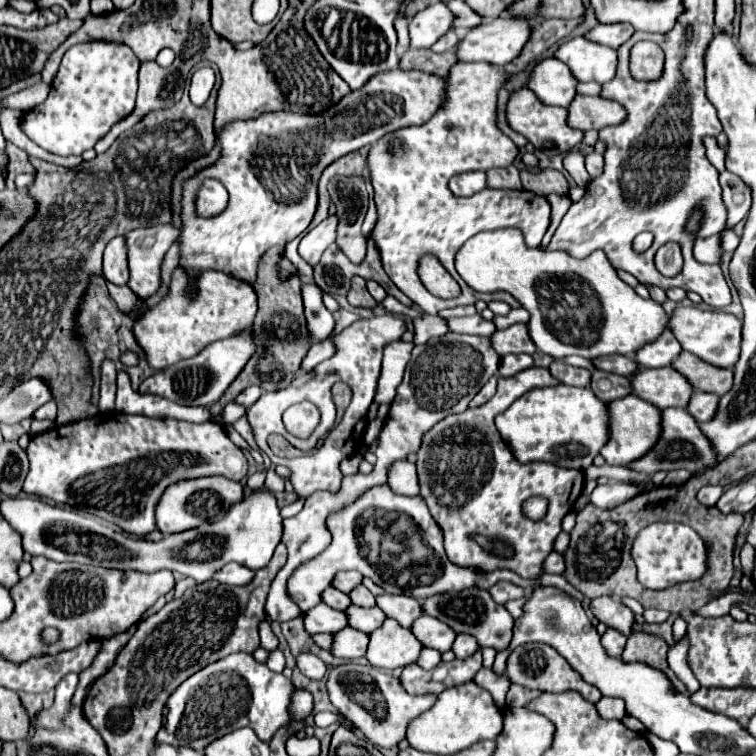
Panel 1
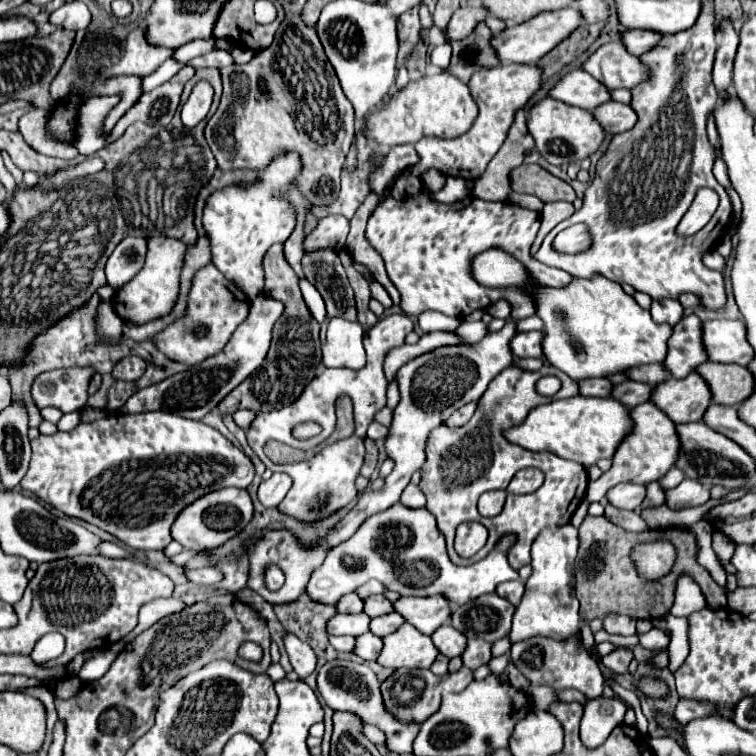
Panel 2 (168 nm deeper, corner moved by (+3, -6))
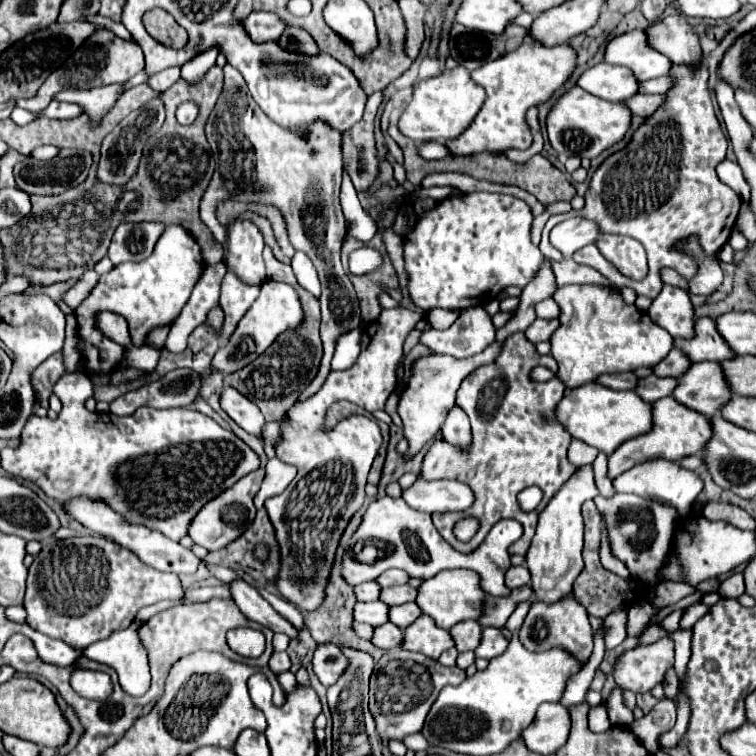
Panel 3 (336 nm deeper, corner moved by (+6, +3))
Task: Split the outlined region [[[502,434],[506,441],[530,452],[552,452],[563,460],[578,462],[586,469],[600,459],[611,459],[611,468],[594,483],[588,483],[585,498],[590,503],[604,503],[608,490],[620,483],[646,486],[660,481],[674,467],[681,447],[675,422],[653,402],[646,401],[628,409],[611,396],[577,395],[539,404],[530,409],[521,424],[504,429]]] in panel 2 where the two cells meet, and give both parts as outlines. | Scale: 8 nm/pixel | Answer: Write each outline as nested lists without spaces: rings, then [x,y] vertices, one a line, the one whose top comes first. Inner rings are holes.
[[[577,395],[537,405],[530,409],[521,424],[504,429],[502,434],[506,441],[530,452],[552,452],[563,460],[578,462],[587,469],[596,465],[600,459],[613,458],[631,427],[629,409],[618,400],[611,396]]]
[[[646,401],[629,409],[629,415],[632,424],[630,433],[618,445],[616,453],[611,458],[611,468],[602,473],[600,479],[594,483],[588,483],[585,498],[590,503],[604,503],[608,490],[620,483],[646,486],[650,482],[660,481],[678,459],[681,444],[675,430],[675,422],[672,422],[662,410],[655,407],[653,402]]]

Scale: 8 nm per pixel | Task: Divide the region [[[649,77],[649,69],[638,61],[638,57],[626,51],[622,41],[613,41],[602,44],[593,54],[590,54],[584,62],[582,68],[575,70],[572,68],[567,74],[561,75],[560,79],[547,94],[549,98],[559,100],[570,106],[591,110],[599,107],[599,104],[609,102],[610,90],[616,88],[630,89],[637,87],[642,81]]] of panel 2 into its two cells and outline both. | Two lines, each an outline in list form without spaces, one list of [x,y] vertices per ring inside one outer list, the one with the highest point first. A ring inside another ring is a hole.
[[[622,41],[602,44],[582,62],[581,70],[589,72],[610,90],[637,87],[649,77],[649,69],[626,51]]]
[[[572,68],[560,79],[547,94],[549,98],[559,100],[570,106],[591,110],[599,104],[609,102],[611,97],[609,88],[601,81],[590,76],[585,70]]]

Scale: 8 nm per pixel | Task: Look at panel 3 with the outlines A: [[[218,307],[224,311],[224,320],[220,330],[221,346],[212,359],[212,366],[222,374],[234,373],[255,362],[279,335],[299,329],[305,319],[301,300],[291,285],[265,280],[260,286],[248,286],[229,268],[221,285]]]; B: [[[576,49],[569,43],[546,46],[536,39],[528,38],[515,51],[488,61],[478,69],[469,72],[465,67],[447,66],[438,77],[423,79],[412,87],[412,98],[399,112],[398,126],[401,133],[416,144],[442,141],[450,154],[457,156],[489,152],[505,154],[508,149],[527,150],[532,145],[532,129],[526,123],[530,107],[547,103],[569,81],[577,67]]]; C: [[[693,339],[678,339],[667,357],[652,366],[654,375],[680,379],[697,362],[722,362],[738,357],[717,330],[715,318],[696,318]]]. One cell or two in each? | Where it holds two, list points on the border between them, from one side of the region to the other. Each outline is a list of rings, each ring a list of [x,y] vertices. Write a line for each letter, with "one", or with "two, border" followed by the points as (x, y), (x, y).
A: two, border (260, 286), (258, 295), (238, 320), (228, 340), (221, 344)
B: two, border (470, 72), (470, 76), (485, 92), (485, 99), (463, 132), (455, 138), (443, 141)
C: two, border (674, 345), (680, 348), (693, 364)

